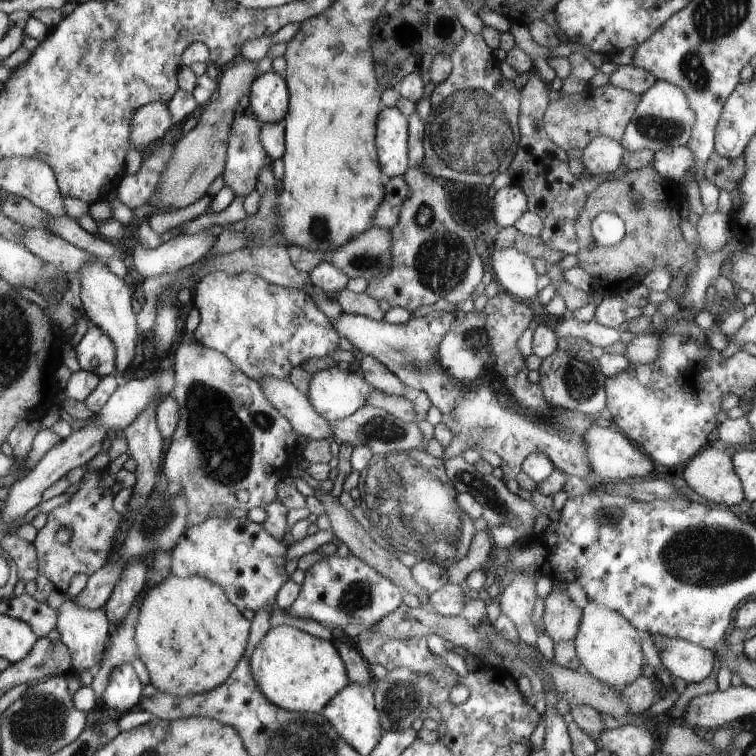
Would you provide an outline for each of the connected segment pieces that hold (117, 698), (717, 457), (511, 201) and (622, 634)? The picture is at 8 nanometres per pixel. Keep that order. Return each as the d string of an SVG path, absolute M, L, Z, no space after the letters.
M132 663L114 668L108 686L102 694L102 703L116 710L118 714L126 714L126 710L134 710L134 706L138 706L140 700L142 700L142 682L138 680Z
M711 446L686 464L682 477L696 494L708 502L738 506L744 500L743 483L736 476L730 456Z
M511 183L496 193L494 196L492 218L498 228L513 226L513 224L527 211L527 193Z
M589 602L581 609L583 612L579 635L574 640L580 664L590 676L615 689L628 688L642 674L644 656L640 650L638 629L619 612Z

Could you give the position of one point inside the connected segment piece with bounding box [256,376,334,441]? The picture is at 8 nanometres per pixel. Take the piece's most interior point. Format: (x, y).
(291, 402)

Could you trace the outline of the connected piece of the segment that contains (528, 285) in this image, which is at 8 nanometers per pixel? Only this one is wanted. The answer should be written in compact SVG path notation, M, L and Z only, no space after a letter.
M515 248L495 249L490 258L490 272L506 292L528 300L538 294L538 272L532 259Z

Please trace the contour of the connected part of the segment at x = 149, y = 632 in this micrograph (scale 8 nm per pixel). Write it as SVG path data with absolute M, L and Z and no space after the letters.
M171 574L148 590L134 636L137 656L148 670L150 684L162 692L186 696L210 692L230 678L247 650L251 632L250 622L215 581Z

